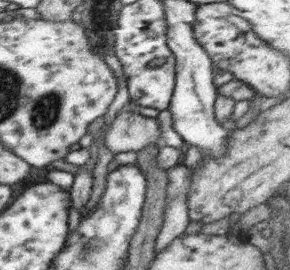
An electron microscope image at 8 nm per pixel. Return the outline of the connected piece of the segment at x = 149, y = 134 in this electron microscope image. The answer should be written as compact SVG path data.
M135 111L117 113L105 134L105 148L113 154L137 152L153 143L161 143L157 118L145 117Z

